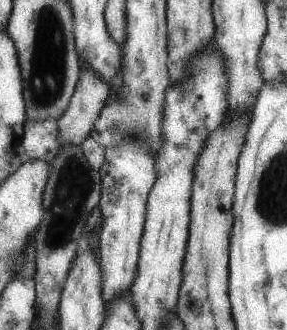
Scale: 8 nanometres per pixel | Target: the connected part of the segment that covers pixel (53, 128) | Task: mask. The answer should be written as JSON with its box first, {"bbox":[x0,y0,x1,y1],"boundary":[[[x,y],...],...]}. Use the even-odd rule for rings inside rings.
{"bbox":[16,119,60,163],"boundary":[[[45,119],[23,123],[22,137],[16,151],[21,163],[42,160],[50,163],[60,148],[56,120]]]}

